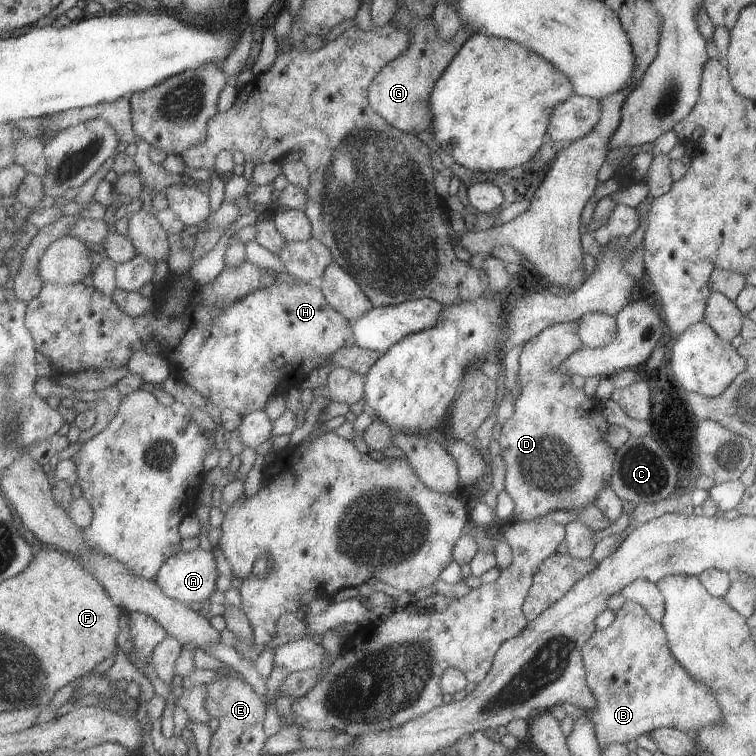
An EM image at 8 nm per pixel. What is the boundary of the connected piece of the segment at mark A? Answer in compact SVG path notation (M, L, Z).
M195 547L191 552L180 552L169 558L168 562L159 570L156 577L157 585L169 596L180 602L191 604L191 602L202 602L203 604L211 598L218 590L219 564L215 558L215 550L203 550Z

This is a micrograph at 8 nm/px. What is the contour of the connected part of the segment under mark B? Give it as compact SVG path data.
M627 599L614 614L613 622L603 630L596 629L580 649L587 688L591 690L595 700L595 708L587 714L595 730L599 751L603 752L603 748L613 742L628 743L655 728L677 728L692 737L699 728L721 722L721 710L715 696L709 692L705 682L695 682L677 664L677 660L669 652L663 628L647 616L645 608Z

